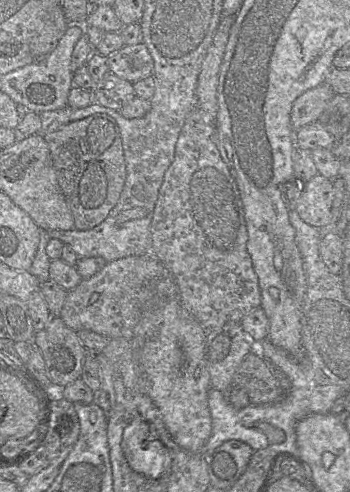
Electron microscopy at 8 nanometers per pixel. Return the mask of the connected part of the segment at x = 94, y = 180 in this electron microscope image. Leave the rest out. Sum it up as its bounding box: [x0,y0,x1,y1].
[44,113,126,231]

